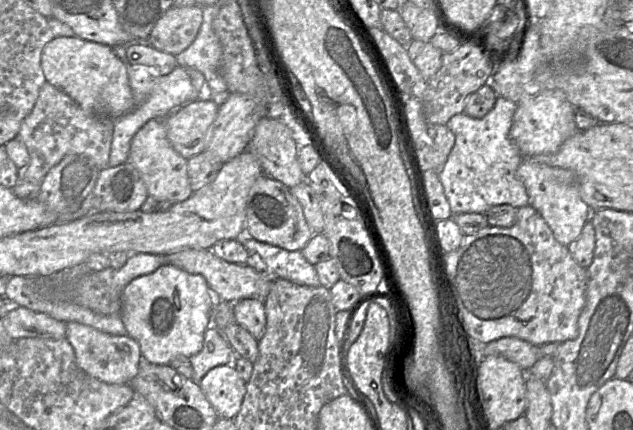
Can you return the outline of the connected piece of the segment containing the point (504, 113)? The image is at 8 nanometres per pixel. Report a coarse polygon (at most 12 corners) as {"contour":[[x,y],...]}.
{"contour":[[517,104],[447,122],[452,216],[529,204],[510,139]]}

